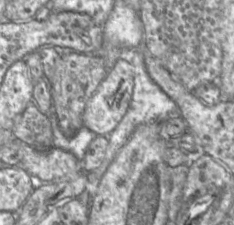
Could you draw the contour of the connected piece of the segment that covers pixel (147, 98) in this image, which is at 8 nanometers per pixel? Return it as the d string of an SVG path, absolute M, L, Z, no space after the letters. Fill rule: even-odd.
M135 63L130 64L132 66L134 81L132 99L124 117L110 135L108 135L109 145L103 162L94 171L86 173L90 181L90 188L95 187L100 182L109 165L113 162L120 149L127 143L138 126L156 121L164 121L171 116L179 115L177 104L151 79L147 70L142 71L141 69L140 71L140 68L136 67Z

